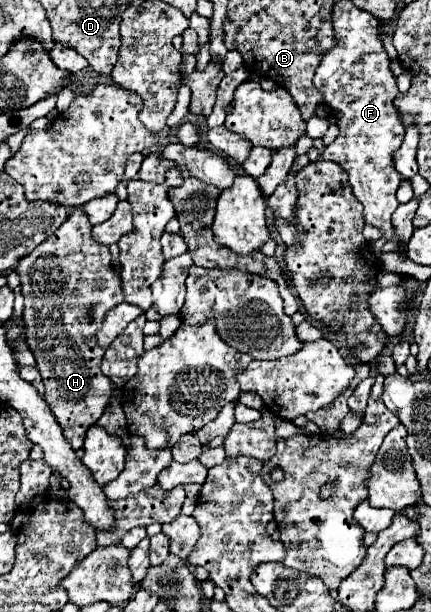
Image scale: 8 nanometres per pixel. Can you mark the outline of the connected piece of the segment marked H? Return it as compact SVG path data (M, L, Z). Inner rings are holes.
M81 206L75 208L53 236L17 264L25 296L25 340L43 376L45 402L63 426L73 450L83 446L87 428L103 416L109 404L113 382L101 374L105 350L95 342L95 334L107 312L125 300L121 280L111 266L109 248L93 240L87 216L81 210ZM93 310L95 320L89 320Z

